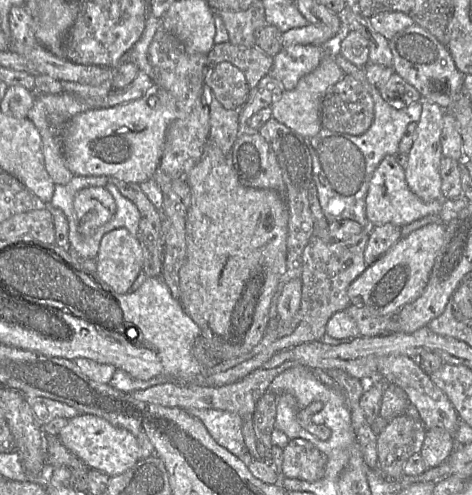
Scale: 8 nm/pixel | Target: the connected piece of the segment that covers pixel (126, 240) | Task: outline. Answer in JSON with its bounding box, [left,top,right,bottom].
[95,228,142,294]

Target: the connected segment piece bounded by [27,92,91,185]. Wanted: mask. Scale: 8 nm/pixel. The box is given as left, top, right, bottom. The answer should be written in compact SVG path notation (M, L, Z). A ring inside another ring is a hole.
M34 92L35 98L34 103L31 109L28 111L27 119L29 119L37 128L42 143L42 152L44 156L44 164L45 168L55 184L66 185L71 178L74 176L72 172L68 169L64 153L63 153L63 146L62 146L62 138L65 131L65 127L69 123L69 121L76 116L77 114L89 110L87 103L83 102L84 99L82 98L91 98L91 97L77 97L73 94L62 92L60 94L49 94L49 93L41 93L41 92Z

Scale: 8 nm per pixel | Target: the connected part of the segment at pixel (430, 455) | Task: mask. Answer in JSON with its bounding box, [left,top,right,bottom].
[420,428,456,468]

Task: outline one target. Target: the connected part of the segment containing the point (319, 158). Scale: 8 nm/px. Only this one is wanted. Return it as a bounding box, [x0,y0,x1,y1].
[304,50,422,229]

